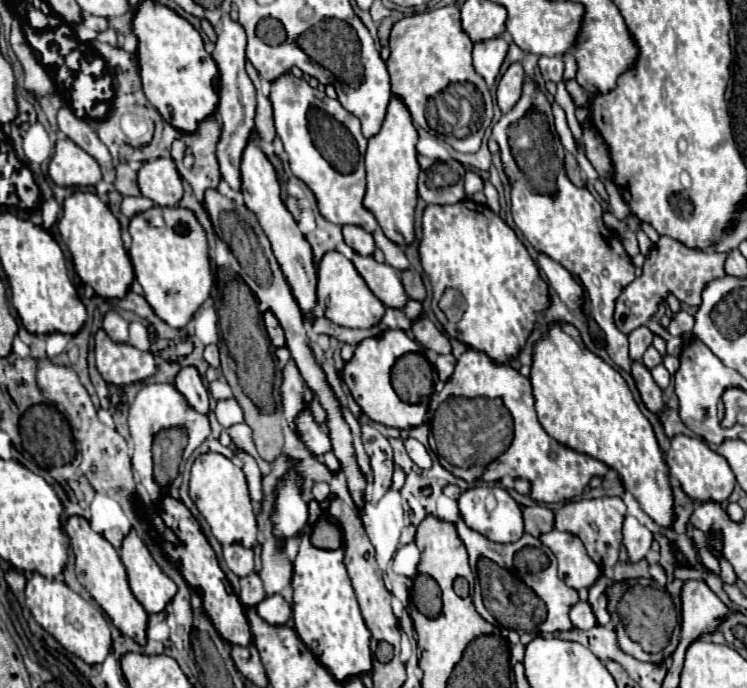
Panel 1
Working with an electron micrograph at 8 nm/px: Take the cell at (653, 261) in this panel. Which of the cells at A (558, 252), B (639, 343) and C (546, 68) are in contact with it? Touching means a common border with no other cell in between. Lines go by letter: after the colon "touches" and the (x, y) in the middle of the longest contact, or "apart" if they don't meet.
A: touches (614, 309)
B: touches (636, 328)
C: apart

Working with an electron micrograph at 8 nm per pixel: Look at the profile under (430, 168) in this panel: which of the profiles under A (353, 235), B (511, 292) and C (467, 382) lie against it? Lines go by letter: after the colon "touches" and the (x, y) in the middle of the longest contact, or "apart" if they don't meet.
A: apart
B: touches (447, 203)
C: apart

